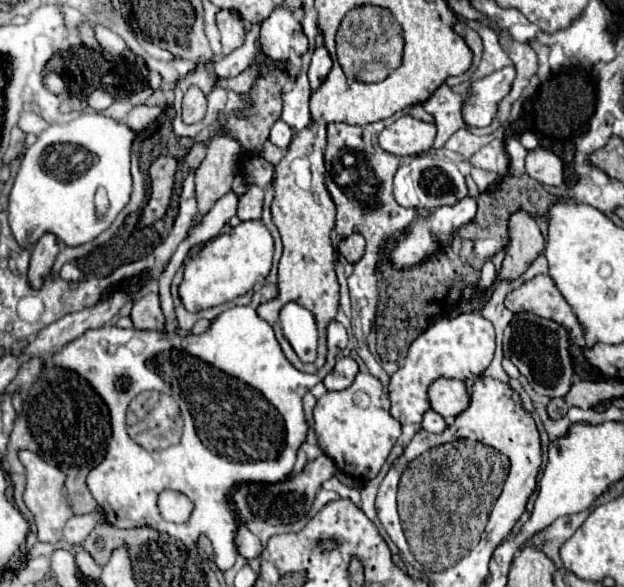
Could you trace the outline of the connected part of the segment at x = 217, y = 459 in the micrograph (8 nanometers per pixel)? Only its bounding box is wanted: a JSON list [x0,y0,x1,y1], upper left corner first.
[53,285,347,571]

